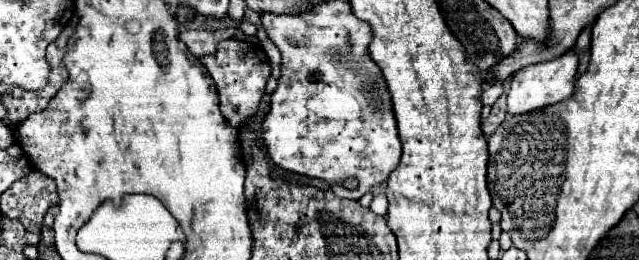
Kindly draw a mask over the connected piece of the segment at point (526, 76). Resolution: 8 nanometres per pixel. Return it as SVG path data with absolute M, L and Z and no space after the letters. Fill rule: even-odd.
M574 51L564 53L558 59L546 61L546 63L536 63L528 65L526 69L520 69L514 73L510 91L506 95L506 105L508 105L508 115L522 115L530 113L548 105L556 105L560 101L566 101L574 95L574 83L576 83L576 71L578 71L578 57Z

